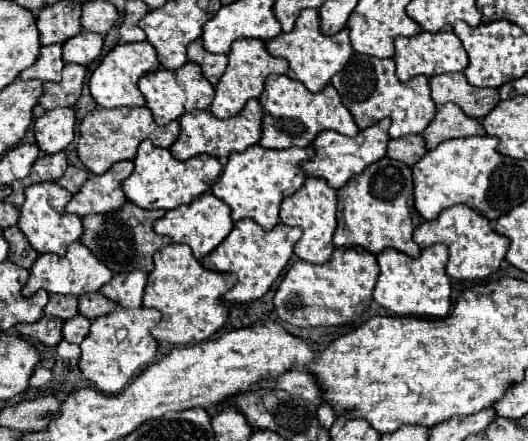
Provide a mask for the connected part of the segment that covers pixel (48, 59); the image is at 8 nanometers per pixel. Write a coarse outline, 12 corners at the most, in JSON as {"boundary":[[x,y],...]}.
{"boundary":[[62,45],[40,49],[20,79],[60,81]]}

